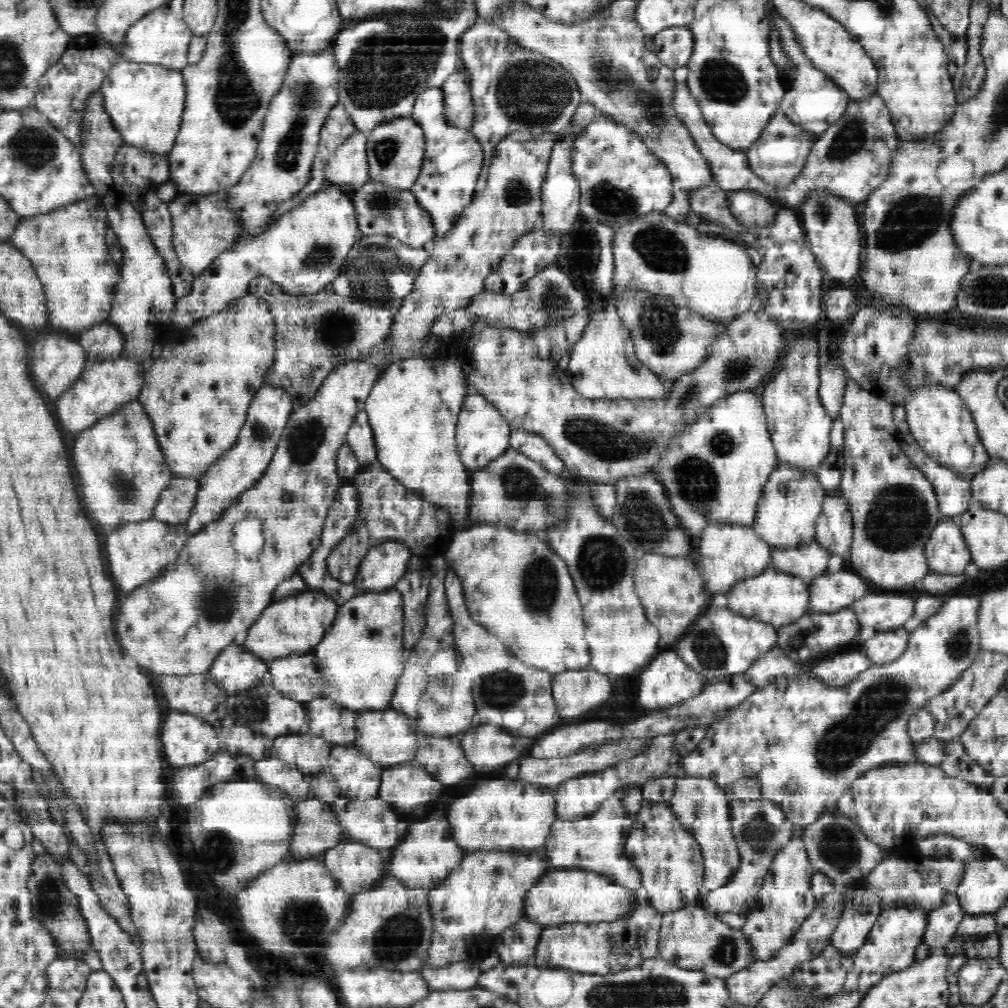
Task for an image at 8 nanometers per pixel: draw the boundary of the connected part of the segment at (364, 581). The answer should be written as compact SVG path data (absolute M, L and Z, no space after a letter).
M386 540L370 548L359 564L353 582L357 593L394 588L408 572L412 556L412 549L401 541Z

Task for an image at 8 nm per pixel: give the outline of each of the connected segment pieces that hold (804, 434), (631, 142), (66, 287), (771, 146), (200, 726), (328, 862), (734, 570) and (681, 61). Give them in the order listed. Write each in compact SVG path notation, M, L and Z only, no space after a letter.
M793 335L788 354L782 359L782 370L764 386L760 396L777 457L780 462L788 462L802 470L814 470L824 462L830 449L830 428L835 421L835 417L826 412L818 394L819 345L817 338Z
M597 114L575 137L571 167L579 182L582 214L614 230L642 215L663 212L673 197L672 175L664 161L634 131L606 115Z
M92 196L41 215L23 217L10 238L11 243L17 245L33 264L33 269L42 281L50 326L58 332L74 332L80 335L95 325L103 324L108 318L106 312L110 313L112 309L114 293L121 279L121 270L109 255L105 239L107 224L104 203L98 196Z
M777 110L775 112L758 140L754 141L754 144L751 144L750 148L745 151L749 160L749 167L766 183L780 185L780 187L794 180L803 170L807 156L810 154L813 144L818 140L812 131L790 121L790 117L782 111Z
M168 710L165 714L164 726L162 726L162 746L164 746L164 758L174 764L170 768L177 769L182 766L202 764L210 760L219 751L219 738L214 728L206 724L200 716L188 712L176 712Z
M344 842L326 850L323 854L322 861L326 868L343 890L351 896L372 888L386 870L380 852L360 842Z
M710 524L700 540L694 543L700 552L700 566L706 580L707 594L729 594L740 582L750 579L770 568L773 548L753 529L752 526L735 524Z
M672 26L664 28L654 36L652 50L671 69L686 66L694 49L694 35L688 26Z

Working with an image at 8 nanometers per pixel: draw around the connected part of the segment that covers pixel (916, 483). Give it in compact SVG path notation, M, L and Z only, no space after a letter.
M854 378L845 380L846 390L839 418L844 426L844 467L841 473L840 493L848 501L853 515L853 543L848 554L852 571L878 588L902 588L906 584L918 584L930 574L925 544L934 528L942 520L933 483L905 455L896 438L893 421L894 404L884 398L866 392Z

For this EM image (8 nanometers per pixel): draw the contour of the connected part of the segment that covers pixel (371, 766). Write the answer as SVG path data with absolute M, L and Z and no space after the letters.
M334 745L329 754L328 773L333 776L338 788L352 798L376 798L384 769L354 745Z

